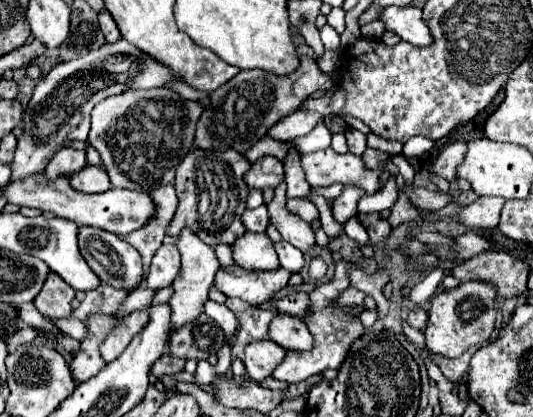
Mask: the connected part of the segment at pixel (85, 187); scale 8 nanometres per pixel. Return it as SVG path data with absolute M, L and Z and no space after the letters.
M88 164L84 166L84 170L80 170L80 174L72 176L72 188L92 194L92 192L106 192L112 188L112 184L102 166Z

